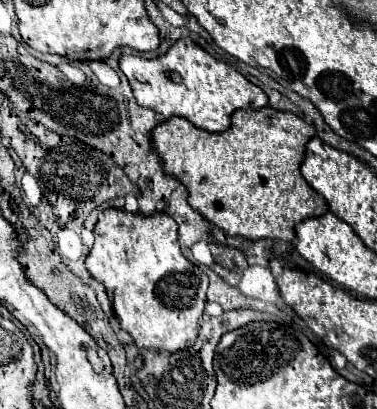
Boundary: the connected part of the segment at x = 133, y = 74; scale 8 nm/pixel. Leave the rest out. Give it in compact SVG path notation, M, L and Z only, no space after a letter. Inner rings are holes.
M191 39L177 41L163 57L143 59L135 55L121 57L121 69L127 75L137 103L169 117L185 117L195 127L219 133L231 125L231 115L237 109L261 109L267 105L267 95L261 87L247 81L231 65L213 59Z

